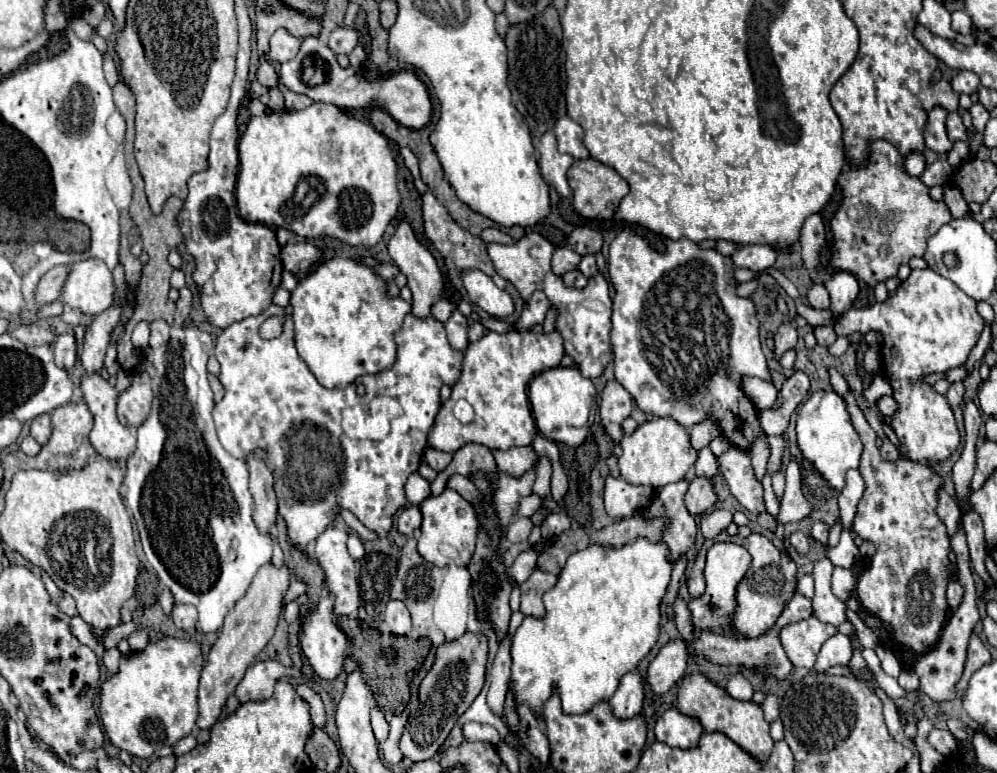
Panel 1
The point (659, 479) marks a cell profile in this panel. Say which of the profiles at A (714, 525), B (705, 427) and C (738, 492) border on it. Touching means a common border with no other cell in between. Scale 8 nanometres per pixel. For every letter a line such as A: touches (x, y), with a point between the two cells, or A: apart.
A: apart
B: touches (690, 443)
C: apart

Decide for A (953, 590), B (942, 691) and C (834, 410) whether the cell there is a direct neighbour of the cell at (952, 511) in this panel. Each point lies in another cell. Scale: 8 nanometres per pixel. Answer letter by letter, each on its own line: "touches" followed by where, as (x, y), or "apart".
A: apart
B: touches (956, 527)
C: apart

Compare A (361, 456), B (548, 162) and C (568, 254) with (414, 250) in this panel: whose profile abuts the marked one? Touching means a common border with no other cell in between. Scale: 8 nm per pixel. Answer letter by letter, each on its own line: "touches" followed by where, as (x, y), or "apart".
A: touches (419, 317)
B: apart
C: apart

